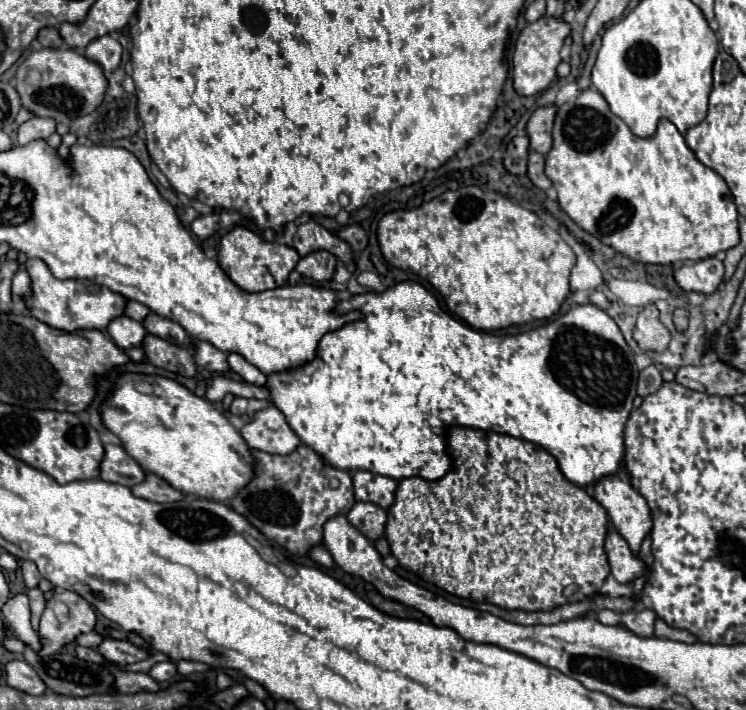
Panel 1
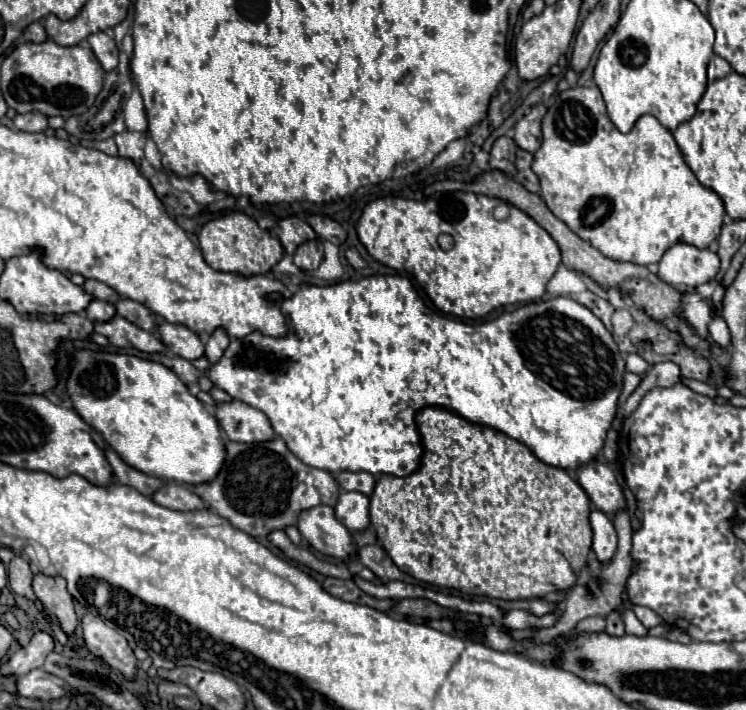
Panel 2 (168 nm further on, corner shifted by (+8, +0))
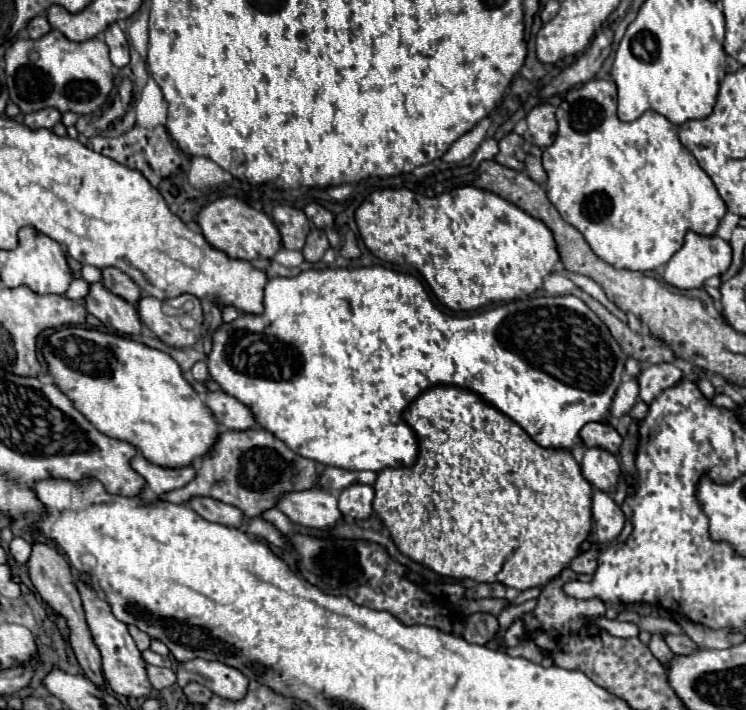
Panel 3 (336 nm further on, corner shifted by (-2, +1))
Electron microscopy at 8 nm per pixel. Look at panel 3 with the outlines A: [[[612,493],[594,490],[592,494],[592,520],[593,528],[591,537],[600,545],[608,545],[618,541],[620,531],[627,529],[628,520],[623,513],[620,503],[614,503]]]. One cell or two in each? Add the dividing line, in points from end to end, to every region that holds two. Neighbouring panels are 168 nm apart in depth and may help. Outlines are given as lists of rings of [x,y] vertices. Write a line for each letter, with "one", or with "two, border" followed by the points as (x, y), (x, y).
A: one

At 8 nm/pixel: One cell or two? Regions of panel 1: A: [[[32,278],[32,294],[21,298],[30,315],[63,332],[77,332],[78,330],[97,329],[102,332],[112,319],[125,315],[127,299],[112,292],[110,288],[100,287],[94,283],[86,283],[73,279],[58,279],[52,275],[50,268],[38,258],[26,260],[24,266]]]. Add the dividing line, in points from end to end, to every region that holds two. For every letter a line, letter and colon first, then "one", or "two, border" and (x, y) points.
A: one

